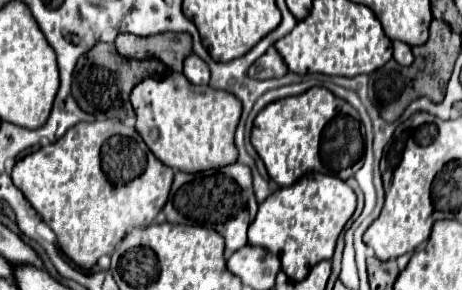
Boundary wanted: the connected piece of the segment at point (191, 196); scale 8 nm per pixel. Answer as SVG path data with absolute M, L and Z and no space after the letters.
M238 161L222 169L212 169L202 173L176 171L170 191L170 201L164 211L170 223L198 225L218 231L226 241L226 257L230 257L230 253L242 249L242 245L248 245L246 233L250 221L254 221L258 211L258 203L252 189L252 171L250 167Z

